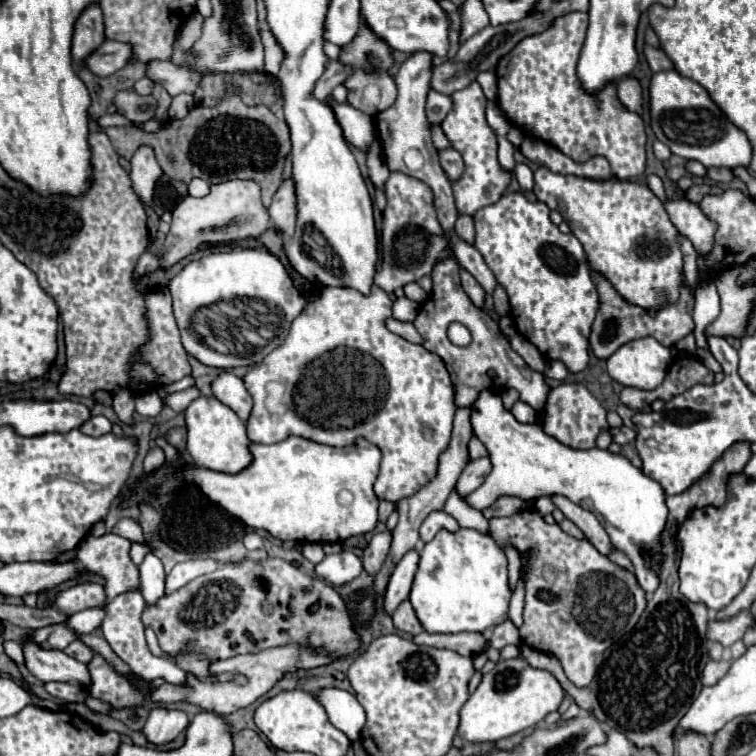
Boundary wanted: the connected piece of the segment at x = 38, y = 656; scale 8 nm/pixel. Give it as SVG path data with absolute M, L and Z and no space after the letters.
M31 634L23 636L23 656L27 670L41 682L69 682L75 686L89 686L91 678L87 666L67 656L63 650L43 650L31 642Z

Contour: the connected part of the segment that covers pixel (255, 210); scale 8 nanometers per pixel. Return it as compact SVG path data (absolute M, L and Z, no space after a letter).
M227 180L227 182L211 184L211 190L207 196L203 198L185 196L173 210L171 230L161 248L163 266L167 268L183 260L185 256L193 254L203 242L217 244L217 242L245 240L245 238L259 240L259 236L267 230L269 222L271 218L267 218L267 208L261 202L261 190L257 182Z

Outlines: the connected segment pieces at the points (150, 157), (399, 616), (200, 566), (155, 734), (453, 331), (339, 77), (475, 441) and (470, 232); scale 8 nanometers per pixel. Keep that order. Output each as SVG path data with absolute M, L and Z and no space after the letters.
M139 146L139 150L133 154L129 176L131 176L133 190L137 192L137 196L143 202L151 204L155 180L161 176L161 168L157 164L157 158L155 158L155 152L151 150L151 146Z
M405 600L405 602L395 610L395 614L393 614L393 624L395 624L397 630L407 632L407 634L411 634L411 636L415 636L415 634L419 634L419 632L423 630L423 626L421 626L421 622L417 620L415 610L413 610L413 606L411 606L409 600Z
M189 560L189 562L181 562L167 576L165 592L173 592L173 590L185 586L189 580L193 580L193 578L197 578L201 574L207 574L211 570L217 570L219 566L221 566L221 562L215 562L215 560Z
M155 706L145 722L143 734L153 744L165 744L165 742L175 740L187 728L187 724L189 720L183 710Z
M452 323L448 327L447 335L449 340L458 346L467 346L472 338L470 332L460 323Z
M327 60L327 70L323 72L323 76L319 78L319 82L315 84L315 90L313 90L315 98L323 100L325 96L329 96L331 90L333 90L337 84L343 84L343 80L347 78L349 72L351 72L349 66L337 62L337 60Z
M475 434L471 436L471 442L467 444L467 448L469 448L469 460L477 460L487 454L487 448L483 446L483 442Z
M459 216L455 222L455 232L461 240L465 240L467 244L475 242L475 228L473 228L473 218L471 216Z

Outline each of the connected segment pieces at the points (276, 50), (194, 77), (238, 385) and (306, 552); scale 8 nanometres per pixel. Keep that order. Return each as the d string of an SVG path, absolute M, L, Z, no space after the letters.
M259 28L259 36L263 38L265 72L275 76L279 72L279 62L283 62L283 48L279 46L279 42L275 42L275 36L271 34L269 28Z
M161 60L149 62L147 76L159 82L169 92L169 96L195 94L195 88L201 82L199 74L195 74L195 70L191 70L187 64L177 66L173 62L161 62Z
M221 372L215 382L211 384L213 396L221 400L225 406L229 406L243 422L247 422L251 414L251 396L247 394L247 388L243 386L243 380L237 378L231 372Z
M305 544L303 546L303 556L313 562L313 564L319 564L323 558L325 558L325 552L323 552L323 546L321 544Z

